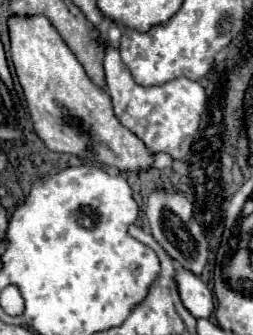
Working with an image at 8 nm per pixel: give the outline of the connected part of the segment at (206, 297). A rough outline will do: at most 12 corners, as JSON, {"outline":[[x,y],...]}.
{"outline":[[178,269],[178,293],[196,319],[208,319],[214,297],[206,283]]}

